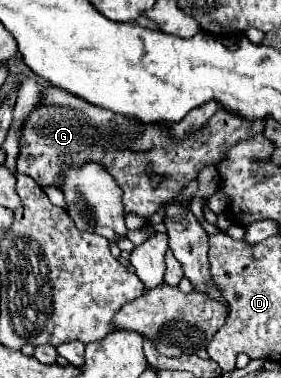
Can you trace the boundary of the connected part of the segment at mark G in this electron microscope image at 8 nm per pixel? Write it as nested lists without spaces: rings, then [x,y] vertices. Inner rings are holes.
[[[50,86],[42,92],[42,104],[24,124],[16,170],[34,178],[40,186],[58,186],[58,168],[62,164],[82,164],[88,160],[100,162],[124,190],[124,210],[148,218],[162,202],[168,202],[196,178],[202,166],[218,166],[218,162],[226,158],[230,146],[236,146],[262,130],[264,122],[246,122],[244,118],[218,110],[202,130],[186,140],[174,142],[160,124],[142,124],[132,118],[122,118],[122,114],[102,110],[66,90]],[[148,172],[164,174],[168,180],[158,188],[152,188]]]

